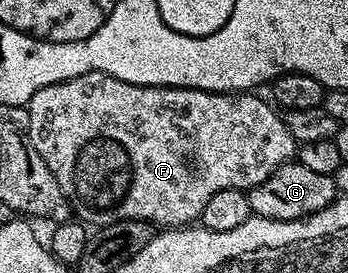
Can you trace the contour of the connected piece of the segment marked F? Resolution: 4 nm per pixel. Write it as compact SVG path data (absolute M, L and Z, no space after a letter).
M84 73L75 79L43 87L35 91L35 95L31 95L27 106L29 112L27 140L35 147L35 151L39 151L43 163L51 167L51 175L55 175L63 195L67 195L72 212L82 222L94 225L93 227L110 225L116 221L148 221L157 227L189 227L200 218L203 207L207 207L207 199L211 199L215 191L254 189L256 185L263 183L263 179L270 177L279 166L290 164L296 158L299 142L291 135L284 116L268 100L265 102L263 98L256 97L257 95L253 91L208 93L202 89L174 85L136 85L123 79L115 79L106 73Z

